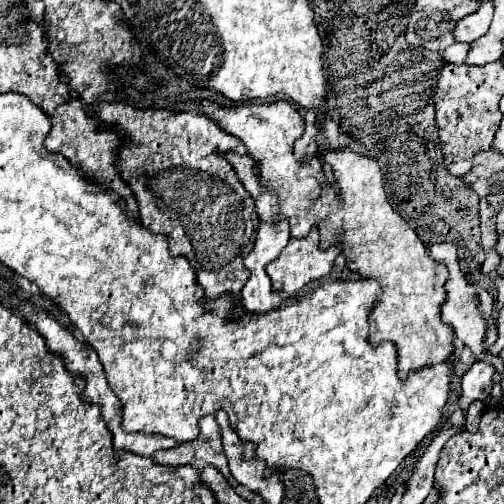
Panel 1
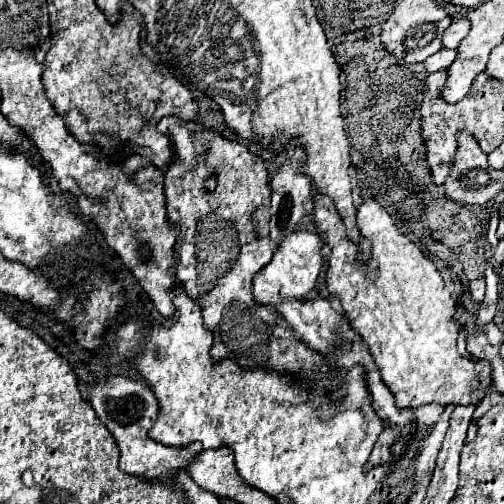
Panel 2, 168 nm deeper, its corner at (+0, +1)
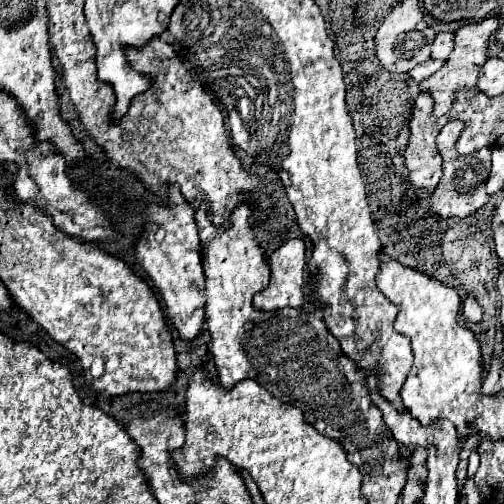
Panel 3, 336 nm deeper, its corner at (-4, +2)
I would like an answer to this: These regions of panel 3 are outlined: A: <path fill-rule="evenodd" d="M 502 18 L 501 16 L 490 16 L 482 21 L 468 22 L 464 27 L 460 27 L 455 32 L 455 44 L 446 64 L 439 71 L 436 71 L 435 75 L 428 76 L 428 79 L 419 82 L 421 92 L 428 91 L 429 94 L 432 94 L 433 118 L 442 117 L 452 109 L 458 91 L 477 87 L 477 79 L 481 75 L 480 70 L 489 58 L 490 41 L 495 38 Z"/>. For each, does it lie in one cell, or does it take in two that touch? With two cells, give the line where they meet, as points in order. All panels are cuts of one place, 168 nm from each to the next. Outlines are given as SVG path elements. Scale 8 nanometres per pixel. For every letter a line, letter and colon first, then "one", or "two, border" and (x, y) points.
A: one

